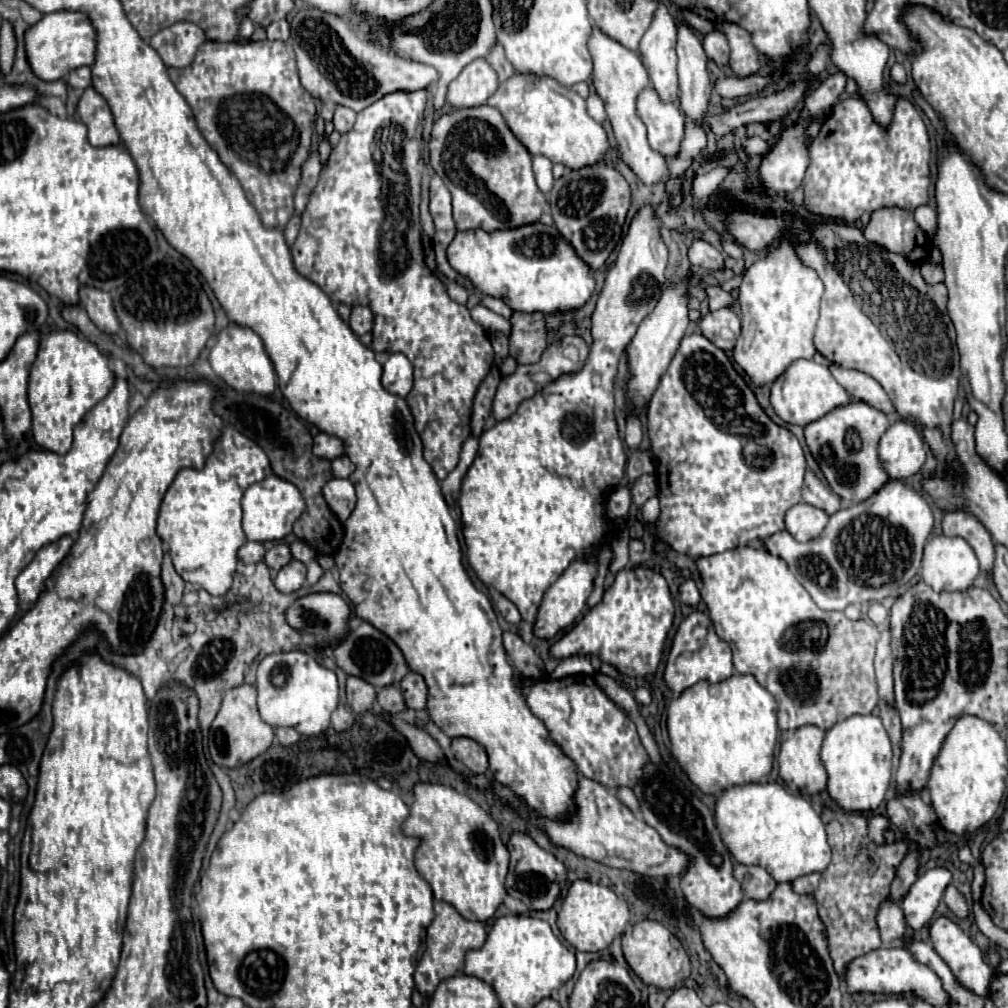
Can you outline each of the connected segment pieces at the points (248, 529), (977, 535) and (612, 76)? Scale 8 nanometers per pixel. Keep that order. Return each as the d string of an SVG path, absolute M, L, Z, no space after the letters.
M276 474L264 478L250 486L242 496L242 528L248 540L266 542L266 540L280 540L292 532L292 524L304 512L306 504L300 492L292 492L292 484Z
M946 512L942 520L944 536L960 536L964 538L976 552L980 560L980 570L990 574L994 564L994 542L988 530L966 512Z
M598 28L592 30L588 50L590 50L592 60L594 60L594 72L592 72L594 88L606 106L606 114L608 114L608 120L612 124L622 162L630 166L630 170L640 178L640 182L644 182L648 186L658 184L662 180L662 176L666 174L668 166L666 166L664 156L660 156L658 152L654 152L650 148L648 140L646 140L646 126L638 118L638 112L636 112L638 94L646 86L650 86L650 78L648 78L648 72L646 72L640 56L636 52L624 48L616 40L608 38Z

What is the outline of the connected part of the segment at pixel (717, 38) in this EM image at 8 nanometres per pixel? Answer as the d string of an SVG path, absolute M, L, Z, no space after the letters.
M710 32L704 36L702 40L704 44L704 50L706 50L706 56L712 58L718 66L728 66L728 60L730 60L730 48L728 48L728 42L726 42L726 36L722 32Z

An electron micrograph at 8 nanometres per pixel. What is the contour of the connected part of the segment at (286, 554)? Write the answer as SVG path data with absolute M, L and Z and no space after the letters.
M280 544L280 546L274 546L270 548L266 554L264 554L264 564L268 568L274 568L274 570L280 570L284 564L288 564L292 560L292 554L288 550L286 544Z

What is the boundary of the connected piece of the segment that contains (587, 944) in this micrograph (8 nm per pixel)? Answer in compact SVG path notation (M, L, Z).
M576 880L564 902L562 910L558 912L558 928L560 934L580 952L598 952L612 944L616 936L624 932L624 926L628 924L628 904L618 898L610 888L592 884L588 880Z

